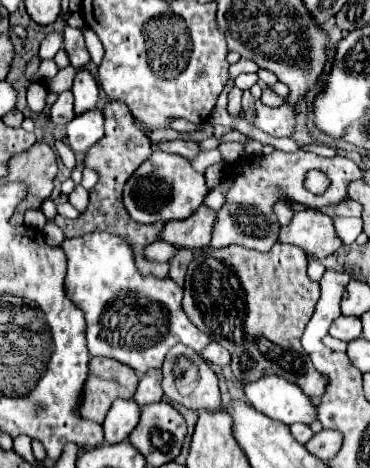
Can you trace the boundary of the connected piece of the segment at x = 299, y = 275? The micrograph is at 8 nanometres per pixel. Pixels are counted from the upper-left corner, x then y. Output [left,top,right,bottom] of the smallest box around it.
[183,244,327,400]

